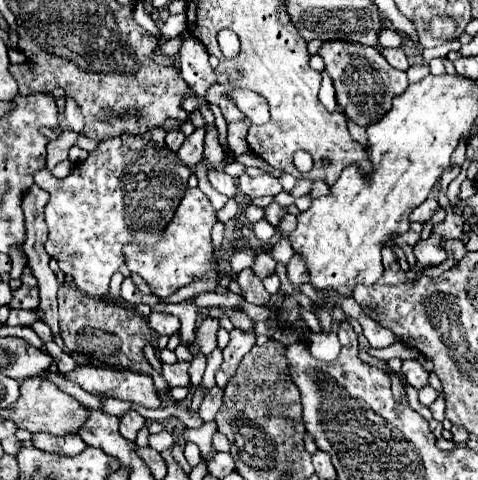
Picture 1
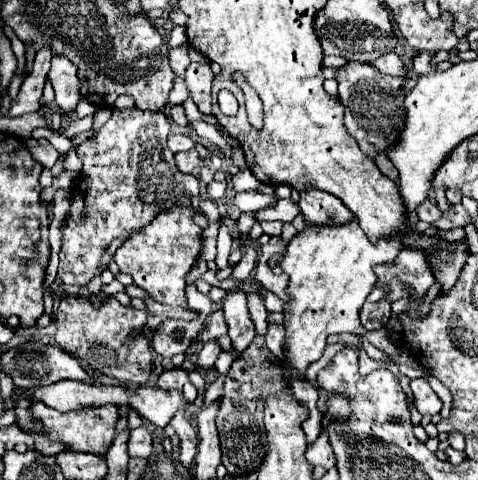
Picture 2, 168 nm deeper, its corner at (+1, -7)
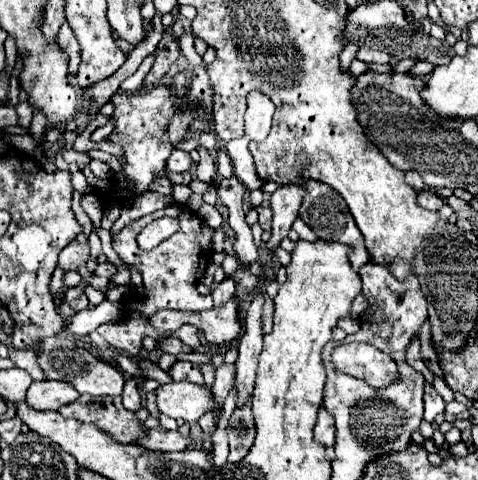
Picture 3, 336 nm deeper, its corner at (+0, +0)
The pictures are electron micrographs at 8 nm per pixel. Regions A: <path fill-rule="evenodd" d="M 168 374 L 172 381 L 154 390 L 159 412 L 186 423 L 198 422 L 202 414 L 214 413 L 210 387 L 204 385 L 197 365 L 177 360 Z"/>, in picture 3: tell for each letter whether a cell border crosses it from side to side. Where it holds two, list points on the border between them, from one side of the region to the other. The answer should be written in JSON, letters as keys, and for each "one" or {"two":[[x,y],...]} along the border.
{"A":{"two":[[172,381],[186,380],[203,385]]}}

